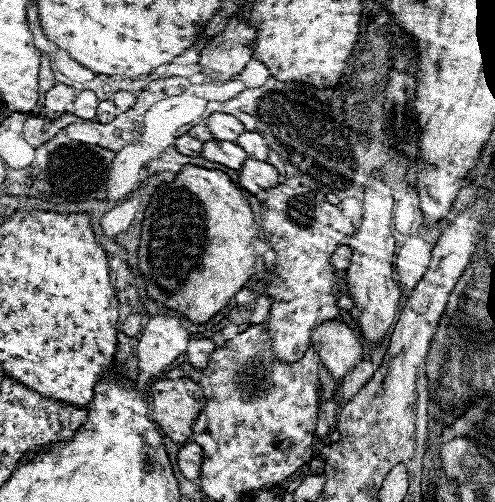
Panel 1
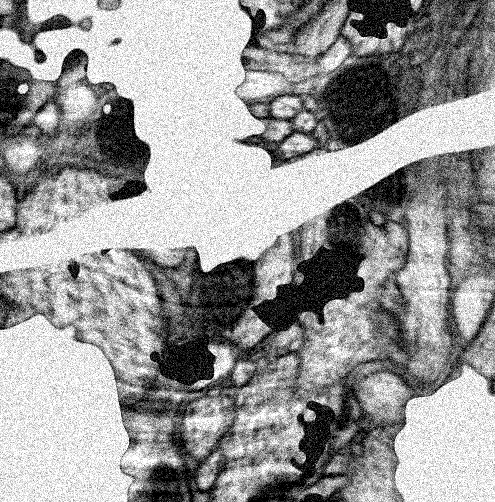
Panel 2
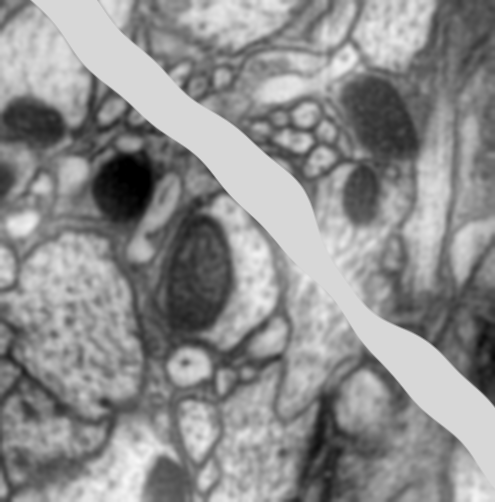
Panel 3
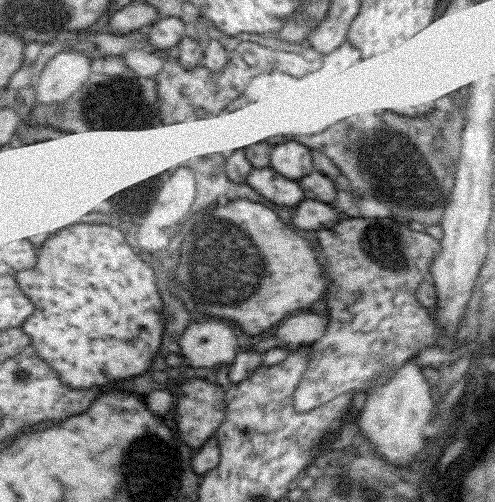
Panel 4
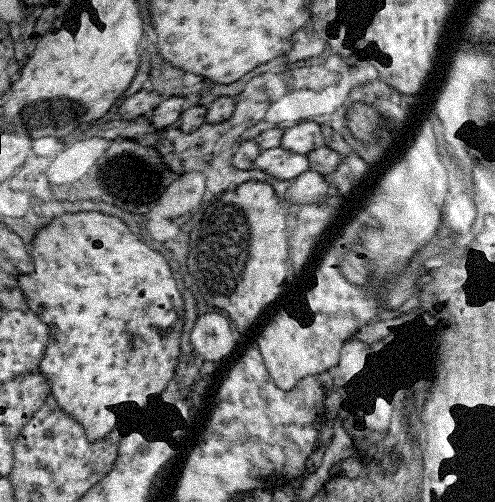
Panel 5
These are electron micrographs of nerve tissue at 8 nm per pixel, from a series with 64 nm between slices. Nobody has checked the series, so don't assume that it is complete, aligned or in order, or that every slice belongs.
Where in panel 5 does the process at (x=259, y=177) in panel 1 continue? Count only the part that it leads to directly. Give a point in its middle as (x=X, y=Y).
(x=308, y=189)

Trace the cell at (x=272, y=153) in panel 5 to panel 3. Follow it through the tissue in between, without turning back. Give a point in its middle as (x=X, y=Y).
(x=299, y=142)

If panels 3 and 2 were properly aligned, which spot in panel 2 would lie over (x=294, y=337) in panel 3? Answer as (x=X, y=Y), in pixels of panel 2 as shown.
(x=306, y=339)

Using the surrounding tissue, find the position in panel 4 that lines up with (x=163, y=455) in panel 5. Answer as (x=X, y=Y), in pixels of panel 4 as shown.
(x=143, y=432)

